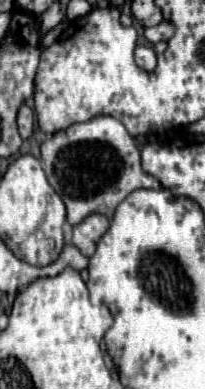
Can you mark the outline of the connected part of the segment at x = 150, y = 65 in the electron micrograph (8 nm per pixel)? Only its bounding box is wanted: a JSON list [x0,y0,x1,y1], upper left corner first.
[135,46,157,72]

